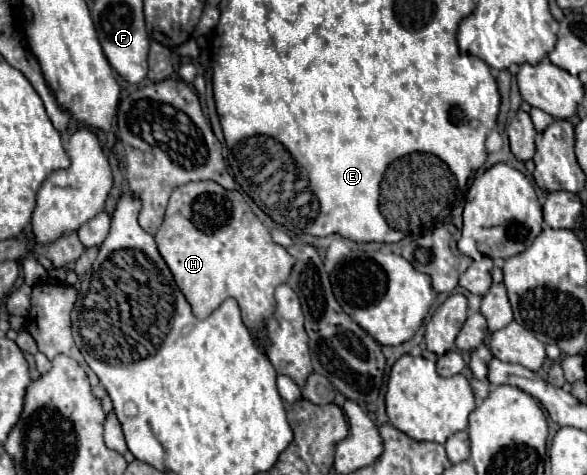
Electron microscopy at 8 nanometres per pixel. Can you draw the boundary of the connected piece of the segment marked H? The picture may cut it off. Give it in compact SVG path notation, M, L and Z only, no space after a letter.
M195 181L175 187L169 197L165 221L155 233L155 241L161 257L175 277L177 287L191 303L195 317L209 317L227 297L233 297L241 307L243 323L249 331L259 329L273 315L275 287L287 283L291 267L295 263L287 249L271 239L271 231L257 219L243 195L239 191L227 191L215 181Z

